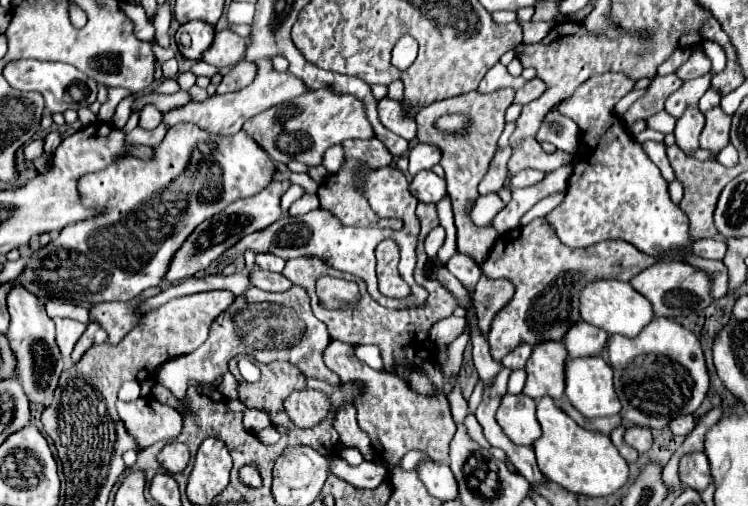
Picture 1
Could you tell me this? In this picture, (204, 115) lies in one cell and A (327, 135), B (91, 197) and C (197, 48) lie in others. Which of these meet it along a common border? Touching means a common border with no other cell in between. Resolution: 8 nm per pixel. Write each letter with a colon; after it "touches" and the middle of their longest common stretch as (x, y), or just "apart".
A: touches (273, 106)
B: touches (205, 129)
C: apart

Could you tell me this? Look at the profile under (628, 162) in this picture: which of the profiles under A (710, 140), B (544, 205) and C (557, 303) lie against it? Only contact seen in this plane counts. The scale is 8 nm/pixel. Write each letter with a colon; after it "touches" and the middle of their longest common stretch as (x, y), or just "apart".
A: apart
B: touches (558, 205)
C: touches (609, 240)

